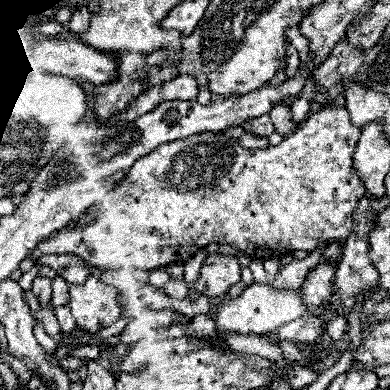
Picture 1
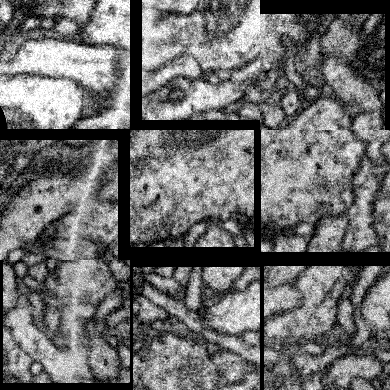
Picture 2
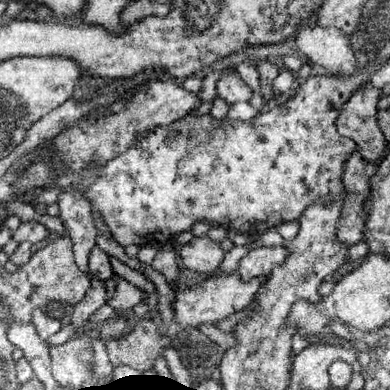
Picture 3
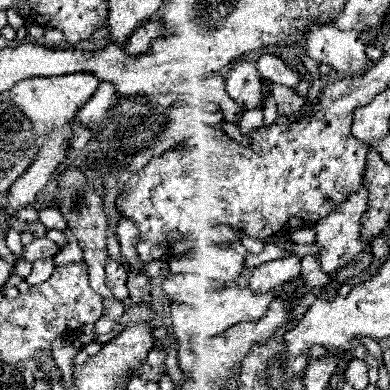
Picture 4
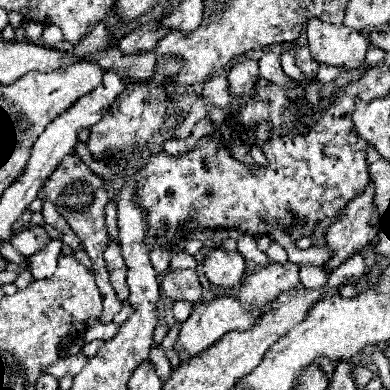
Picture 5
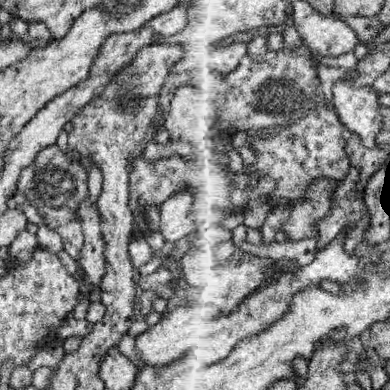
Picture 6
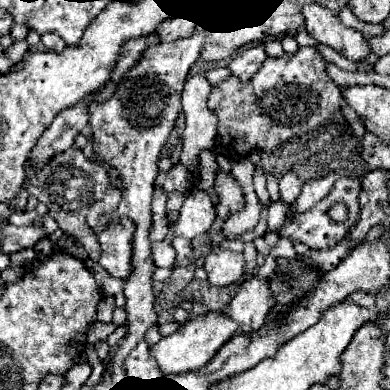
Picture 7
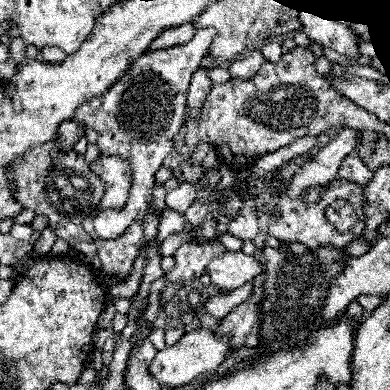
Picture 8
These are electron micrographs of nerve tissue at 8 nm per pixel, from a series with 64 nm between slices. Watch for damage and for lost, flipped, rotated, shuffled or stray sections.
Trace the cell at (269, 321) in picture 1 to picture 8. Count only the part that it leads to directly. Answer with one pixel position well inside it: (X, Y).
(198, 353)

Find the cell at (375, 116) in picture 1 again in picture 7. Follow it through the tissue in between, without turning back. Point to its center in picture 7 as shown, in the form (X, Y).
(322, 26)

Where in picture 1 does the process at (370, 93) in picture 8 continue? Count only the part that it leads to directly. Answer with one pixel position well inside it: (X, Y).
(372, 158)

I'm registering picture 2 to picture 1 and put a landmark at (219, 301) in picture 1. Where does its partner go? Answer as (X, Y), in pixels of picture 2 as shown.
(223, 294)

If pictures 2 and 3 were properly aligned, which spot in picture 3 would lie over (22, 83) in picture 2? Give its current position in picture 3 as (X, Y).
(11, 64)

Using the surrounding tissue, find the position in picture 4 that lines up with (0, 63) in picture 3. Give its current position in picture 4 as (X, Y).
(13, 84)

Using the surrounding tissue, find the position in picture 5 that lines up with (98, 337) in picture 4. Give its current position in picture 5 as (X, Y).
(98, 332)

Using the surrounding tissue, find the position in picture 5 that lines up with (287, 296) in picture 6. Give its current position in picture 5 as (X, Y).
(311, 305)

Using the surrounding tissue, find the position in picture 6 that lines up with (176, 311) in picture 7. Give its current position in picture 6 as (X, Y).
(152, 309)

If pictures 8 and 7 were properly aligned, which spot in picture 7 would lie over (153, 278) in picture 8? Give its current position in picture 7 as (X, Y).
(151, 271)

